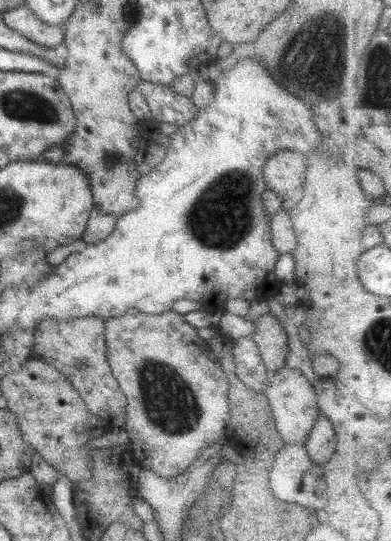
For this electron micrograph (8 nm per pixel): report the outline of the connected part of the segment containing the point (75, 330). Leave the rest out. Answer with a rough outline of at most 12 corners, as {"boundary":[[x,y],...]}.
{"boundary":[[104,320],[35,324],[30,358],[57,370],[91,414],[121,428],[126,398]]}

